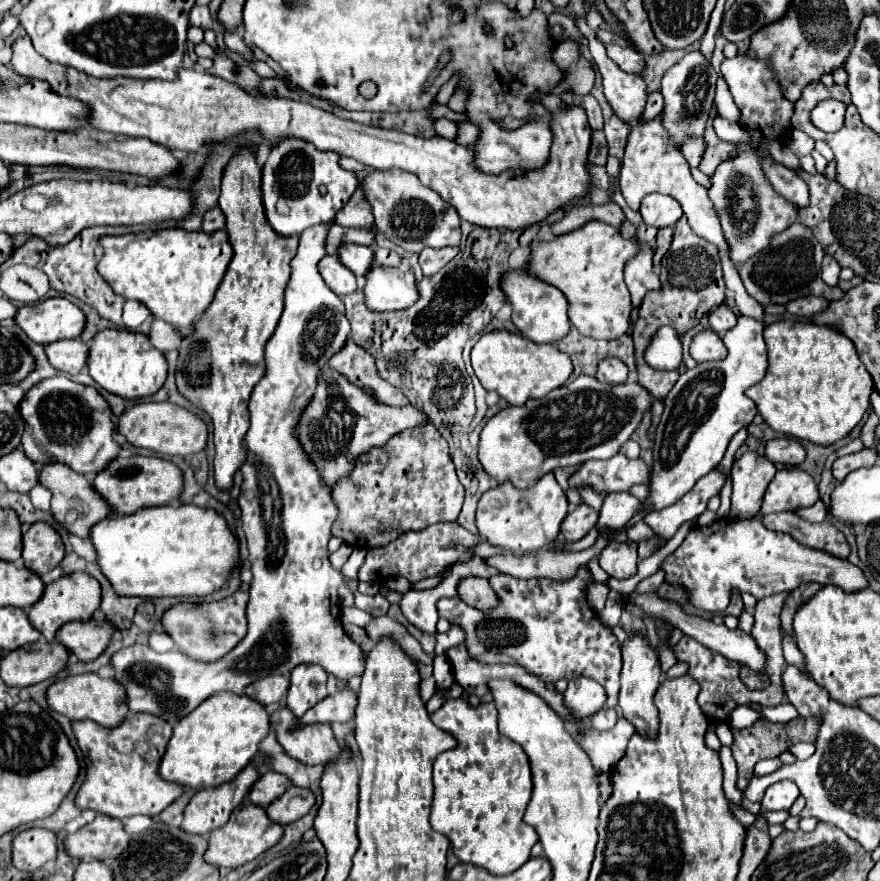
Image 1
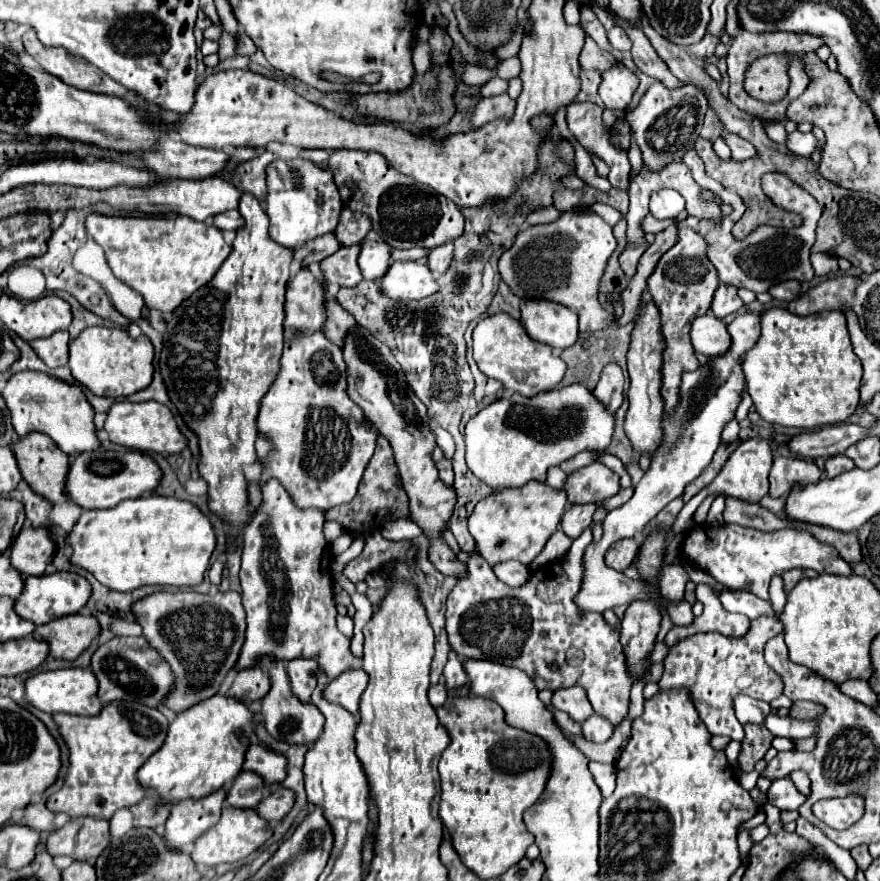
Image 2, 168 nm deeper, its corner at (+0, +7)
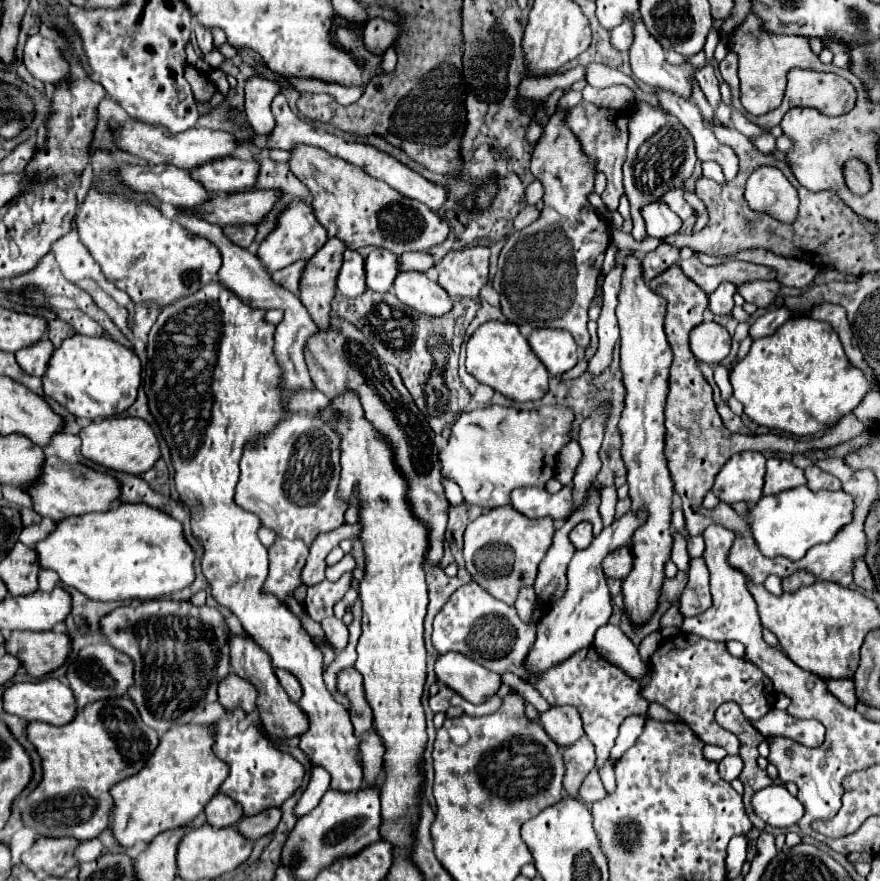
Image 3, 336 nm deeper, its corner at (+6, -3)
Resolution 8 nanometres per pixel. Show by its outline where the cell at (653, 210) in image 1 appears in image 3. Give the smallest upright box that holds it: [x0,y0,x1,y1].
[642,200,682,238]

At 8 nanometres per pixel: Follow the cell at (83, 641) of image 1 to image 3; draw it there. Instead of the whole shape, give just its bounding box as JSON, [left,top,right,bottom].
[4,632,72,678]

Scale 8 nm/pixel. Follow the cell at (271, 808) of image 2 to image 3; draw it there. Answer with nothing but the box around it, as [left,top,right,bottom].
[238,808,282,842]

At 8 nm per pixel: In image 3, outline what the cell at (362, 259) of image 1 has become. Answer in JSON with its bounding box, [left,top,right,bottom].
[366,248,398,292]

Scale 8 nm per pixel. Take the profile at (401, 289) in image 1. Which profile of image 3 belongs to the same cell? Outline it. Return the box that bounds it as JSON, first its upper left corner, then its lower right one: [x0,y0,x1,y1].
[394,272,452,316]

